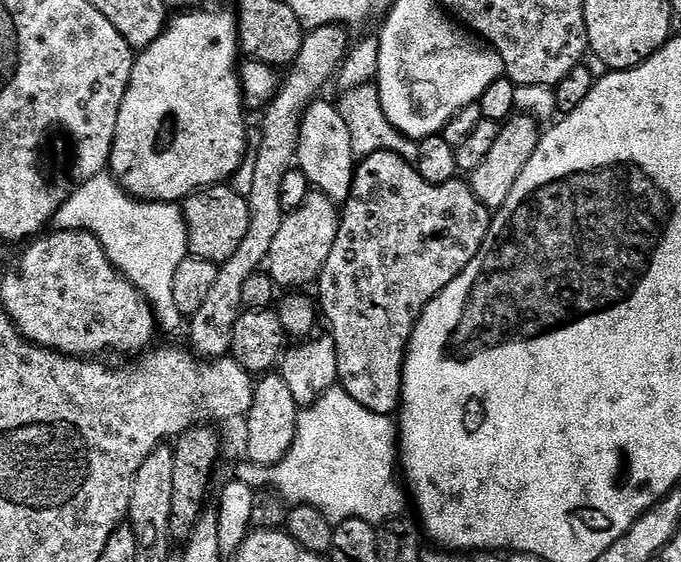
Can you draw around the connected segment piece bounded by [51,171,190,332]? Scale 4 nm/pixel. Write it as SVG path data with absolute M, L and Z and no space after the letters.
M107 171L94 178L77 183L77 188L60 201L59 210L52 215L51 227L61 232L89 232L98 238L106 250L108 260L122 276L145 296L156 314L156 323L161 329L172 332L182 322L182 315L174 302L174 274L182 260L189 257L188 227L184 221L184 210L176 202L137 200Z

